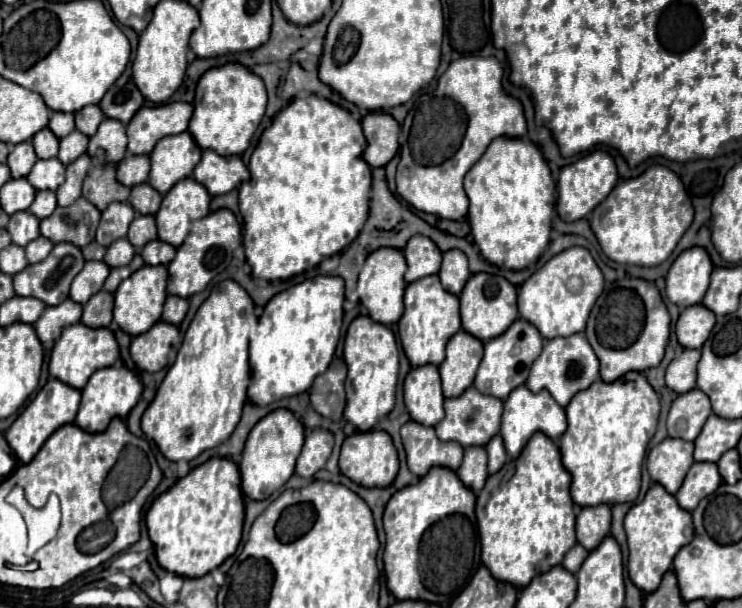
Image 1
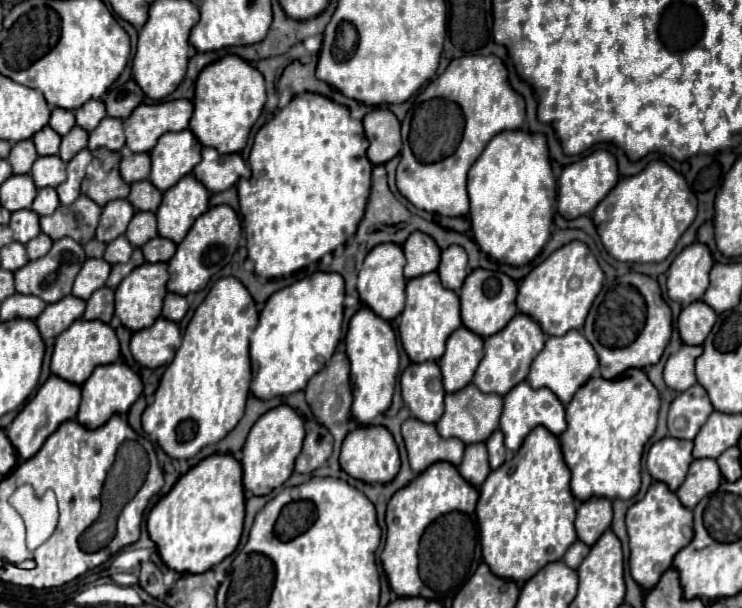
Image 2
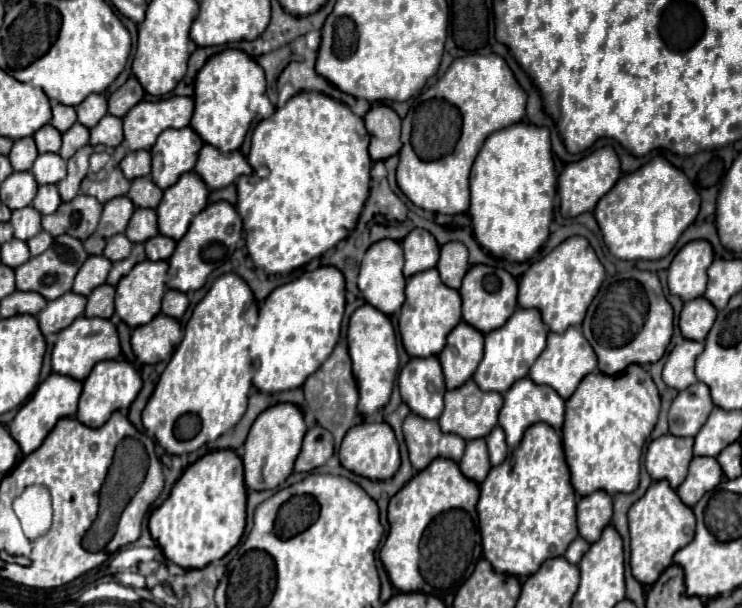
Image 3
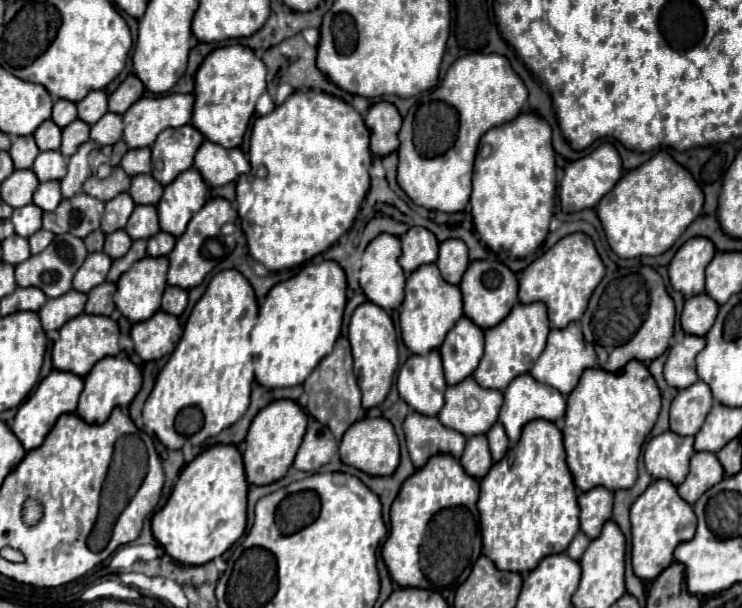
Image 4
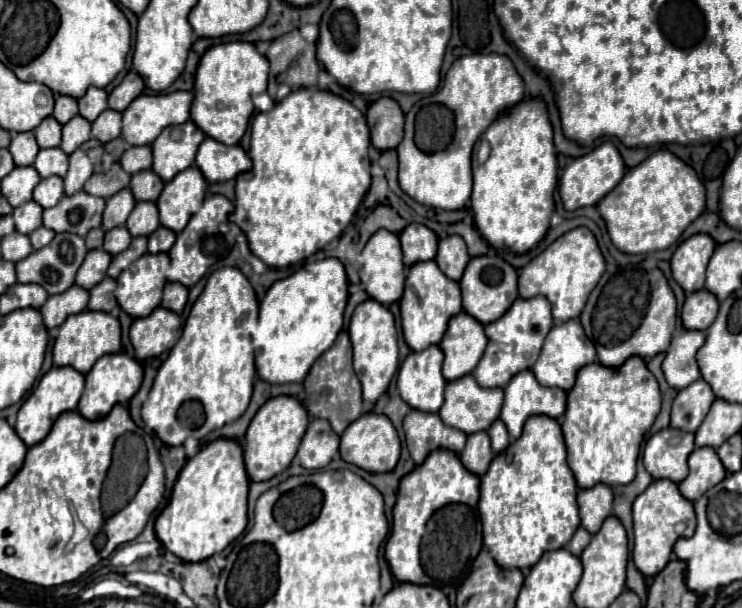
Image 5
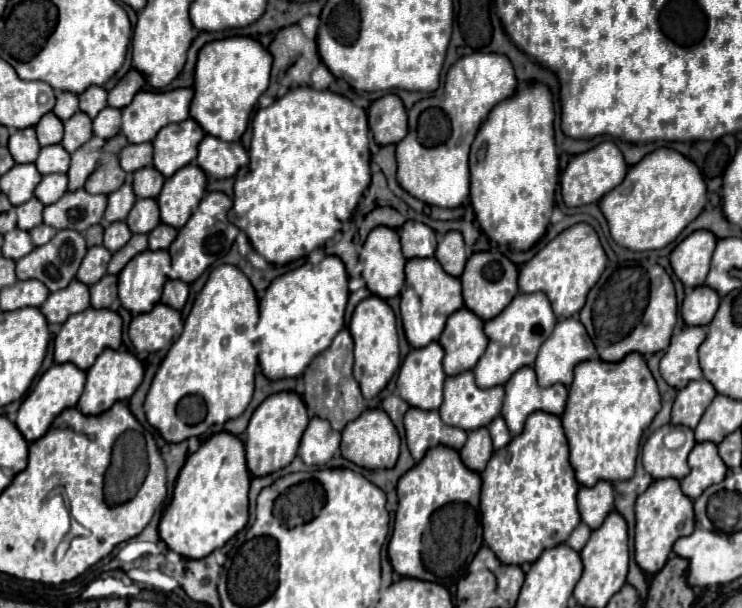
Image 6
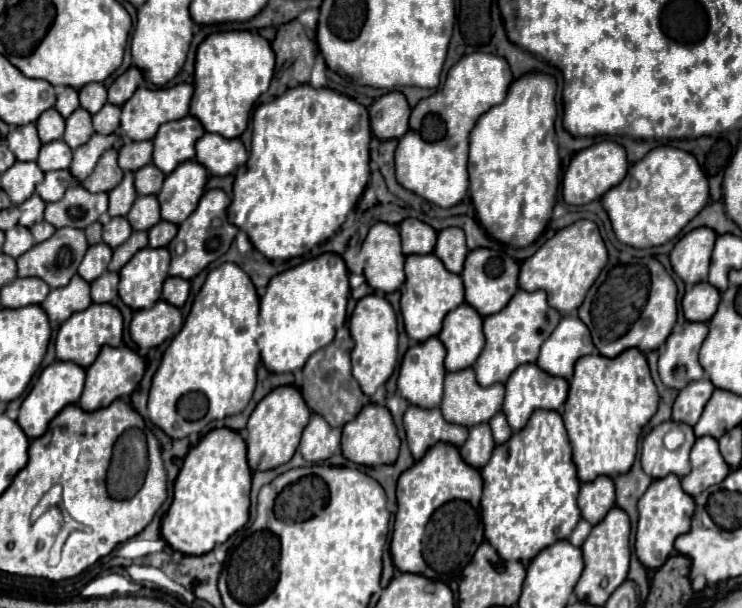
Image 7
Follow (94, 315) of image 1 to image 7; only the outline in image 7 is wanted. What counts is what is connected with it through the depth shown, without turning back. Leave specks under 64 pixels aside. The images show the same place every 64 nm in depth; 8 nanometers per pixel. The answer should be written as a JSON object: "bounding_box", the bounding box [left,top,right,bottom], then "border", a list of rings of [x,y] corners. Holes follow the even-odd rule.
{"bounding_box":[92,272,118,302],"border":[[[104,272],[92,286],[92,302],[114,302],[118,298],[118,274]]]}

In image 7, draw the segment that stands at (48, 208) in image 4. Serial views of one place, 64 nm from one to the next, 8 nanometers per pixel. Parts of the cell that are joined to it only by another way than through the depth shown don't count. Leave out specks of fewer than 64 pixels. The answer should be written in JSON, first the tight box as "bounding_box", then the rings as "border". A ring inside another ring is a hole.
{"bounding_box":[36,170,74,202],"border":[[[52,170],[44,174],[44,180],[36,186],[36,192],[44,202],[56,202],[64,196],[66,188],[72,184],[74,178],[68,170]]]}

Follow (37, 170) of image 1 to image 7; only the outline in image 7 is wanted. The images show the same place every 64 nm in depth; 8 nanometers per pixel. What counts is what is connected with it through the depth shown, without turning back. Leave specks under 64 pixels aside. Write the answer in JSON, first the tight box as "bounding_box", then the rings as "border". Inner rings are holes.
{"bounding_box":[36,140,72,172],"border":[[[64,140],[44,144],[42,150],[40,150],[40,156],[36,160],[36,164],[40,166],[42,172],[68,170],[70,162],[72,162],[72,150],[66,146]]]}

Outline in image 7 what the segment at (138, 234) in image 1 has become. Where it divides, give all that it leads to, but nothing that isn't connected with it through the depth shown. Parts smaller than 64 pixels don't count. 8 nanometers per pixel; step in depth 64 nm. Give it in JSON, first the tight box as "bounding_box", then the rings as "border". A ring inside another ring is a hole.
{"bounding_box":[126,196,160,230],"border":[[[138,196],[126,218],[132,230],[150,230],[156,222],[160,222],[160,206],[156,196]]]}

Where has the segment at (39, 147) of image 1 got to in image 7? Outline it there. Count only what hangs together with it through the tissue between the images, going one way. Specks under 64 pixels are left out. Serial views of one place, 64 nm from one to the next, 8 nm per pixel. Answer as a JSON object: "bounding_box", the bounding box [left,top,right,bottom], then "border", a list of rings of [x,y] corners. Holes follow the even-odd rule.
{"bounding_box":[36,110,64,144],"border":[[[46,110],[38,122],[36,122],[36,128],[38,128],[38,136],[42,140],[42,144],[48,144],[48,142],[54,142],[54,140],[60,140],[64,136],[64,118],[54,110]]]}

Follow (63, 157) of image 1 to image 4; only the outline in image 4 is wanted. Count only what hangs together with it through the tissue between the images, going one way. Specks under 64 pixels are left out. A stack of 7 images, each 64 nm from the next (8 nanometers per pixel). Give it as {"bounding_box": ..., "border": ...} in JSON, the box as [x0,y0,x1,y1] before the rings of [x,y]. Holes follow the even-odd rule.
{"bounding_box":[60,120,90,156],"border":[[[74,120],[72,124],[68,124],[64,130],[62,130],[62,148],[60,152],[64,156],[72,156],[80,144],[88,142],[90,140],[90,126],[82,120]]]}

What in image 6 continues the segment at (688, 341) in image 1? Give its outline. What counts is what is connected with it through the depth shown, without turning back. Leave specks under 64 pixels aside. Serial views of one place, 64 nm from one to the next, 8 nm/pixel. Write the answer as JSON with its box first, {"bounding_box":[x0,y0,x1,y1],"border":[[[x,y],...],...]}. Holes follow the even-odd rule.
{"bounding_box":[682,286,720,326],"border":[[[698,286],[686,292],[686,298],[682,302],[682,318],[688,326],[708,326],[718,310],[720,296],[708,288]]]}

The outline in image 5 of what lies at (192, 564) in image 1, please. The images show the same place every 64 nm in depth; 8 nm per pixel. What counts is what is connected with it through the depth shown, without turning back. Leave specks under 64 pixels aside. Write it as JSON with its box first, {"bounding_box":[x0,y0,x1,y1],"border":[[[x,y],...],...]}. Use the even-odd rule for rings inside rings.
{"bounding_box":[154,438,250,562],"border":[[[220,438],[204,446],[182,468],[168,506],[156,518],[154,530],[158,540],[184,562],[202,562],[222,552],[248,524],[248,486],[250,480],[244,470],[242,448],[236,440]]]}

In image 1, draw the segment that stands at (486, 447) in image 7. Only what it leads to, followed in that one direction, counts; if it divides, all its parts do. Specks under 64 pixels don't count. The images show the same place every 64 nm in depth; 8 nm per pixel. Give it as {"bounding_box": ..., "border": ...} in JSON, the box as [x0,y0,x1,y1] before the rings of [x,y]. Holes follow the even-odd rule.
{"bounding_box":[458,446,488,494],"border":[[[472,446],[464,450],[464,462],[458,468],[458,478],[464,482],[464,486],[468,486],[474,494],[478,494],[484,488],[484,482],[488,478],[488,470],[486,470],[486,450],[482,446]]]}

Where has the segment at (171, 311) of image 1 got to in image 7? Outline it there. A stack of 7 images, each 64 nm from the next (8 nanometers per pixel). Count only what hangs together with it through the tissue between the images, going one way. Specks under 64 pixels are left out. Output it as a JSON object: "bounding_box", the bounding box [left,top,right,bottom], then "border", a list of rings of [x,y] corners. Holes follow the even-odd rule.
{"bounding_box":[162,278,190,308],"border":[[[168,278],[164,282],[164,290],[162,290],[162,298],[176,306],[176,308],[182,308],[186,298],[188,298],[188,290],[190,290],[190,282],[188,280],[182,280],[182,278]]]}

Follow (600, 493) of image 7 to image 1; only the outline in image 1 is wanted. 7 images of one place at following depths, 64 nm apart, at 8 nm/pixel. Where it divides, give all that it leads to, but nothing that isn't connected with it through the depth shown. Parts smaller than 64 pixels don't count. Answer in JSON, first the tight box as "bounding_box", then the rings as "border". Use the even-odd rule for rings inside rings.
{"bounding_box":[576,506,610,550],"border":[[[586,506],[576,518],[576,538],[586,550],[594,550],[610,534],[610,506]]]}

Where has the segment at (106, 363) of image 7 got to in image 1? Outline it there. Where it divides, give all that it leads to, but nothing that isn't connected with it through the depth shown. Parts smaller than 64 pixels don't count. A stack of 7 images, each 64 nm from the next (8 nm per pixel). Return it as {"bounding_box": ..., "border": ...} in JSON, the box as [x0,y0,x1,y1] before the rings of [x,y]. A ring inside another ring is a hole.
{"bounding_box":[76,366,142,434],"border":[[[110,366],[110,368],[96,370],[90,376],[86,388],[82,390],[82,402],[76,416],[76,426],[80,426],[84,432],[90,432],[90,434],[104,432],[112,418],[126,418],[128,412],[140,400],[140,396],[142,396],[142,384],[136,378],[136,374],[132,374],[128,368]]]}

